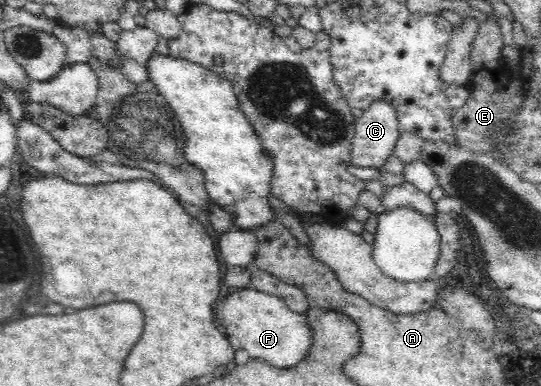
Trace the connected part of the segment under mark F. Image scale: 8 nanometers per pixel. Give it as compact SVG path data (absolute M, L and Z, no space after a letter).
M246 287L232 291L222 303L224 309L218 310L220 327L231 339L236 337L236 343L246 349L250 359L265 361L278 369L288 369L308 358L312 347L312 328L308 318L306 314L288 309L282 298Z

